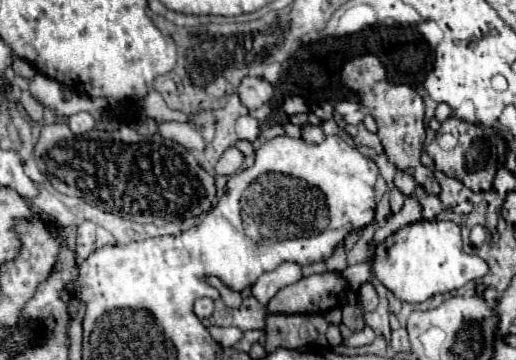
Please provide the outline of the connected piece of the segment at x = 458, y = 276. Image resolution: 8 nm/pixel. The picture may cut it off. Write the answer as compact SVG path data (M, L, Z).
M418 220L394 232L376 248L376 278L402 302L424 302L434 294L462 288L486 272L488 266L482 258L462 252L460 228L454 222Z

